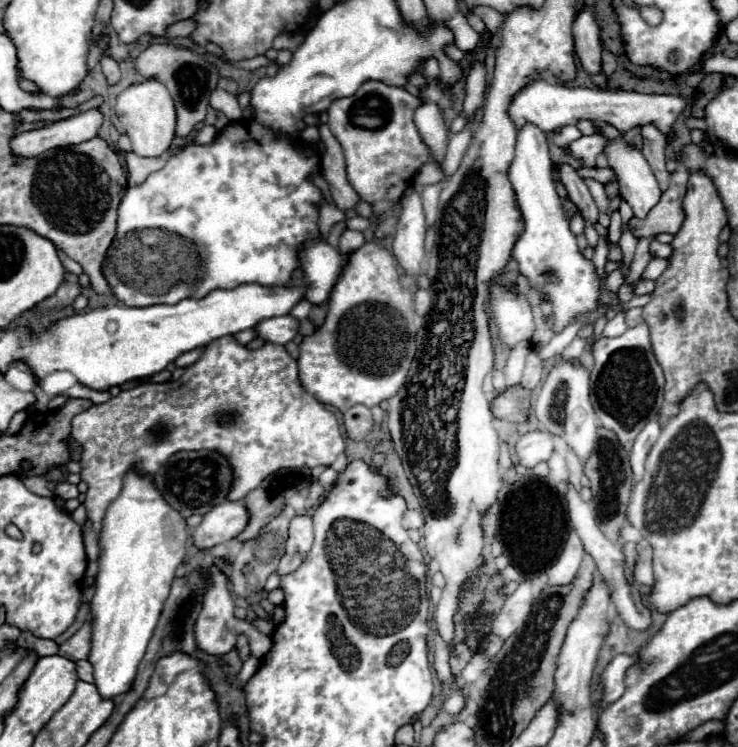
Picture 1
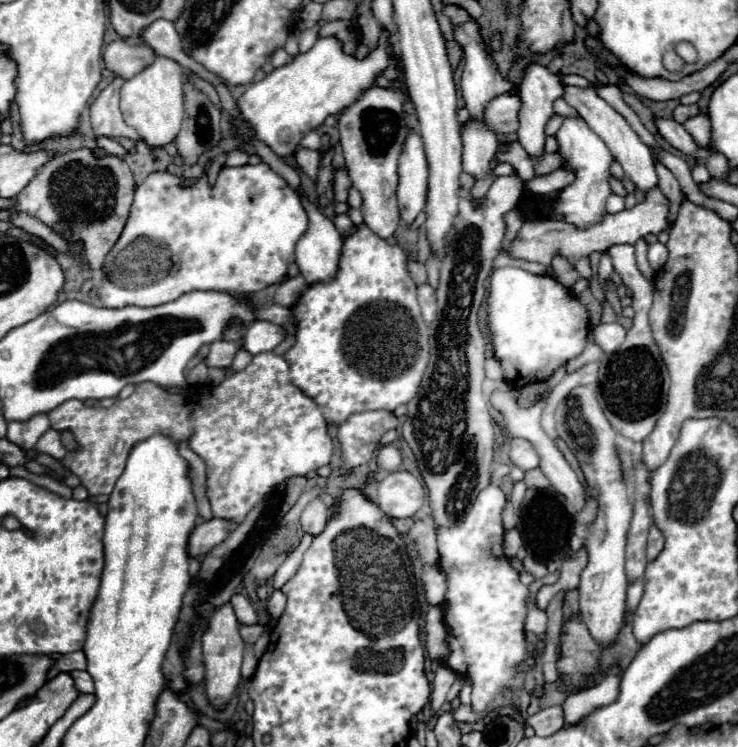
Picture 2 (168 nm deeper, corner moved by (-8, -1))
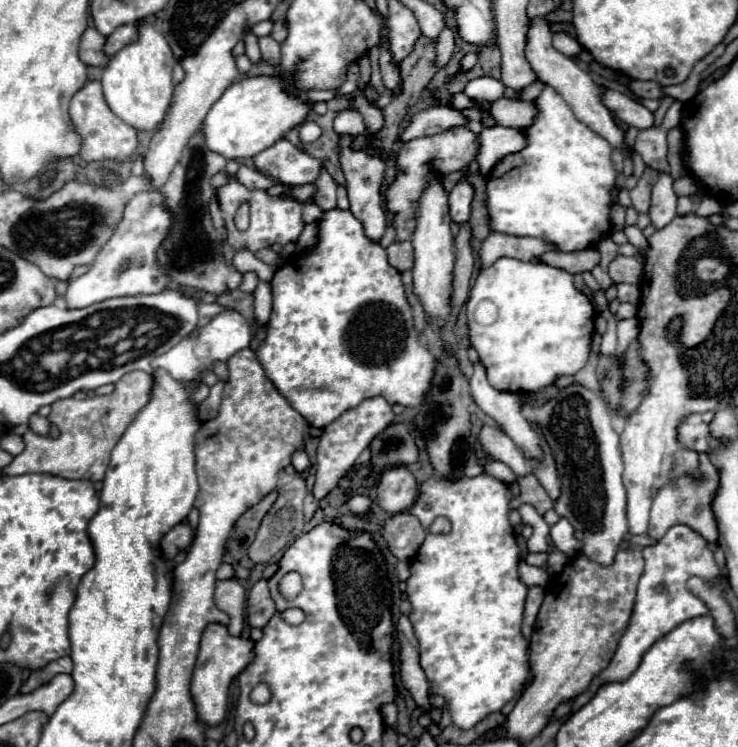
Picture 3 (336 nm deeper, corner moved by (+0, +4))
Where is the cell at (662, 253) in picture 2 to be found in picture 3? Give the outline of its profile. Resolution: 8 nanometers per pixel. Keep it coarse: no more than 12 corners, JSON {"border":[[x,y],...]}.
{"border":[[637,225],[625,227],[627,241],[639,251],[649,249],[647,237]]}

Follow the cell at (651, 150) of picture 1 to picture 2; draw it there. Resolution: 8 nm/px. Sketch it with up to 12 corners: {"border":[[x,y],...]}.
{"border":[[657,164],[661,192],[669,200],[669,222],[675,222],[685,196],[677,178]]}

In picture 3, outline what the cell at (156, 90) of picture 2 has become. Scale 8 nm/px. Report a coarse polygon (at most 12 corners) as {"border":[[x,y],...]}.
{"border":[[141,25],[101,83],[111,111],[157,131],[173,97],[173,51]]}

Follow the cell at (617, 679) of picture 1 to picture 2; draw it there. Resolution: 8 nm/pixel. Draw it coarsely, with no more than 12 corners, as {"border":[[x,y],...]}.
{"border":[[609,670],[591,688],[569,692],[565,728],[619,694],[619,672]]}

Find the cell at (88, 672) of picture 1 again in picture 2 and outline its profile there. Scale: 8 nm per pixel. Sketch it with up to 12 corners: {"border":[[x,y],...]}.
{"border":[[71,672],[79,694],[93,694],[89,672]]}

